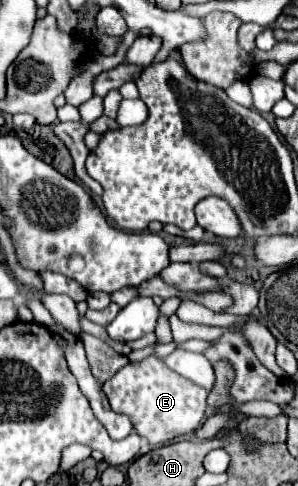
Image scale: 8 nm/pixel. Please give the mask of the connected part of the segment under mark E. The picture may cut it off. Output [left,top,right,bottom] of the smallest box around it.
[103,356,207,446]

